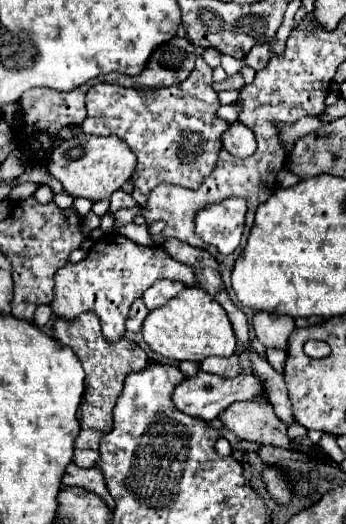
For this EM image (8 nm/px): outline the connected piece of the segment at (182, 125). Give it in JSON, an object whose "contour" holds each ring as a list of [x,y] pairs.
{"contour":[[[204,63],[190,73],[190,77],[182,83],[164,89],[124,89],[110,83],[92,85],[86,93],[86,119],[82,123],[82,131],[90,135],[116,135],[130,145],[130,149],[138,157],[138,167],[132,175],[134,191],[132,197],[138,205],[144,205],[148,193],[160,183],[174,183],[186,189],[198,189],[206,175],[212,173],[218,153],[222,149],[222,133],[228,129],[228,123],[218,117],[218,93],[212,89],[212,67],[208,69]]]}

